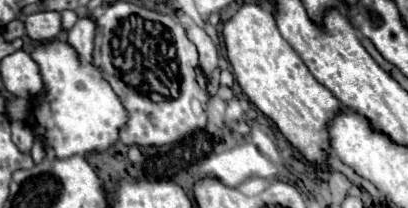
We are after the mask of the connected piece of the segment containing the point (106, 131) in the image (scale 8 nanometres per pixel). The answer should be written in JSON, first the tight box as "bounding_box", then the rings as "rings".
{"bounding_box":[27,39,127,159],"rings":[[[59,39],[35,45],[31,57],[43,77],[43,95],[31,99],[33,105],[29,107],[27,125],[41,145],[59,159],[113,147],[119,131],[127,123],[127,111],[111,85],[103,81],[99,69],[95,69],[93,63],[81,63],[75,49]]]}

